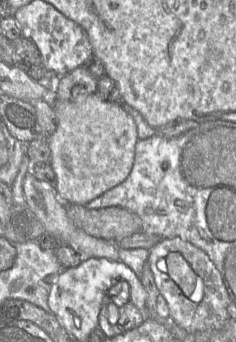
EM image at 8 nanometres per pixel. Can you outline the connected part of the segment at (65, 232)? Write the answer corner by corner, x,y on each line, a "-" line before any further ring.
28,172
23,181
23,192
27,206
39,219
46,232
56,238
61,244
73,248
82,258
106,258
112,261
119,260
119,246
115,241
109,241
89,235
78,228
69,218
66,204
59,198
54,186
45,181
38,180

